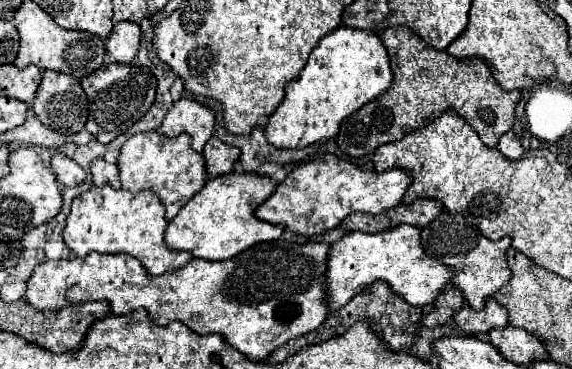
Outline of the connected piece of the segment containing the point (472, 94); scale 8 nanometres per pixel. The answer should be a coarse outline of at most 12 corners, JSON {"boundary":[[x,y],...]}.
{"boundary":[[407,26],[379,38],[393,84],[341,122],[341,152],[373,154],[455,110],[489,148],[521,92]]}

